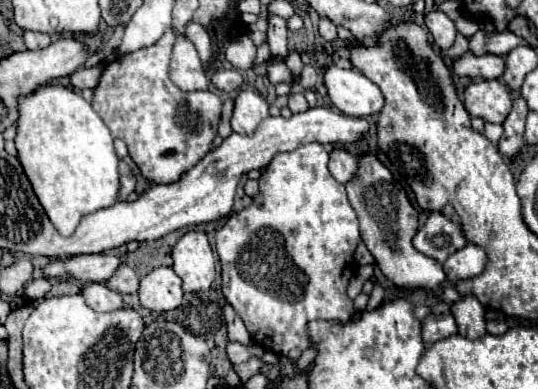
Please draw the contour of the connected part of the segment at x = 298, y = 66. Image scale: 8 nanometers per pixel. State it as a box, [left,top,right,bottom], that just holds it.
[285,53,303,81]

